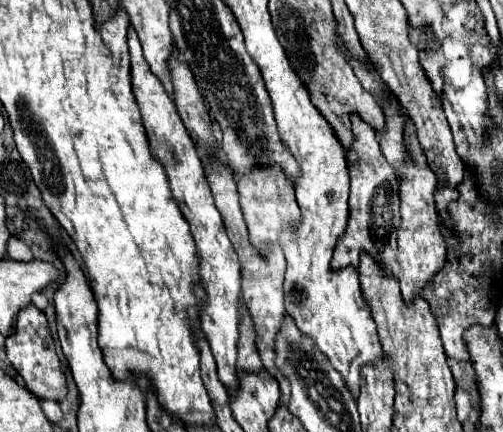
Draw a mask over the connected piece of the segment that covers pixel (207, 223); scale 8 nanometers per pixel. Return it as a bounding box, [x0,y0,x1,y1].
[129,27,241,395]

